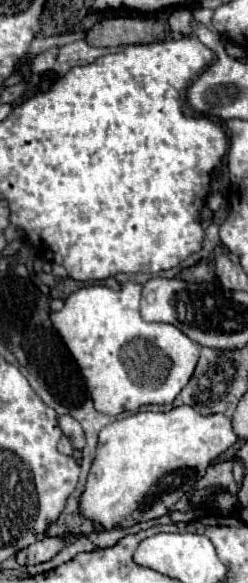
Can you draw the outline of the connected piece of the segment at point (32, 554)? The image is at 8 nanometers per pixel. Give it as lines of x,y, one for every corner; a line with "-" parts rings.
66,535
64,539
54,539
54,537
42,537
38,539
34,545
26,547
24,551
16,553
16,561
20,565
38,565
44,563
48,559
52,559
62,547
64,543
70,539
70,535

